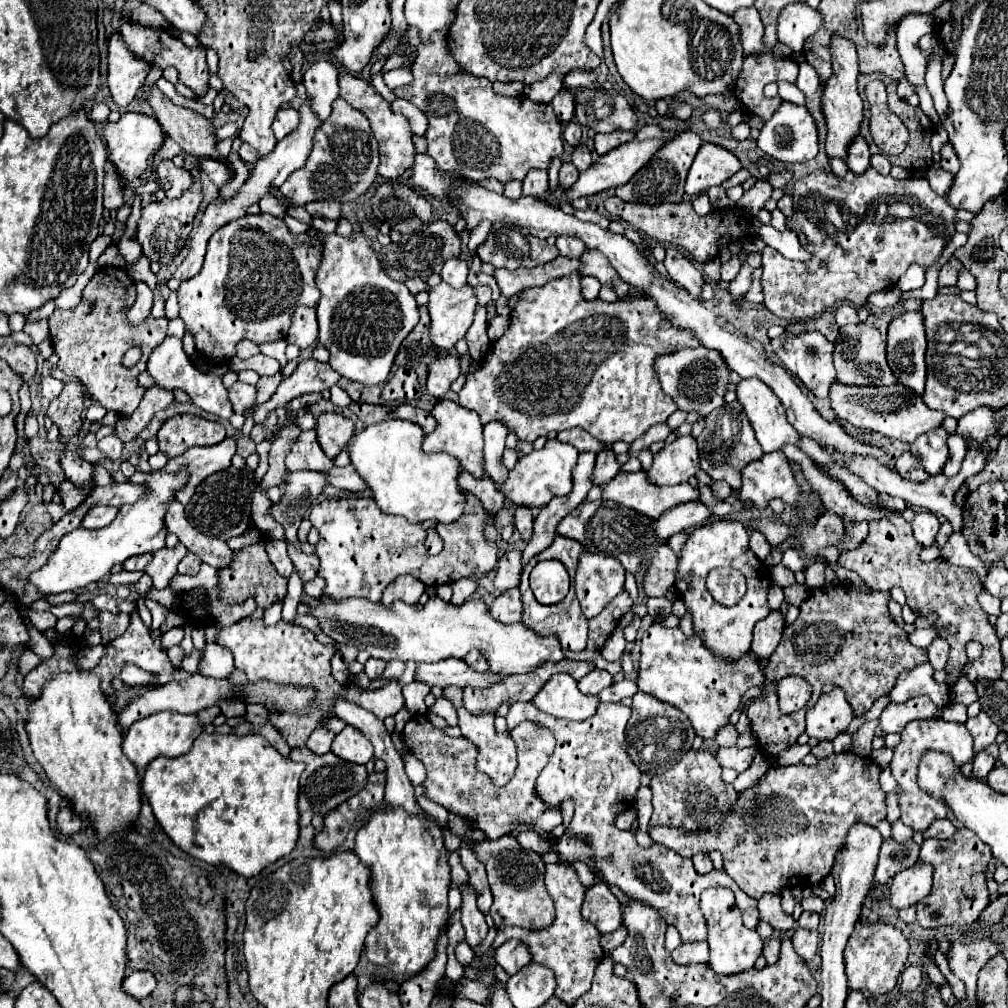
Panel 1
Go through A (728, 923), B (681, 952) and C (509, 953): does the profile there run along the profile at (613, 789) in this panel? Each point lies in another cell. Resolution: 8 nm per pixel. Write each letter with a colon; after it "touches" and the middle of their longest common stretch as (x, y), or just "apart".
A: touches (701, 908)
B: touches (694, 941)
C: apart

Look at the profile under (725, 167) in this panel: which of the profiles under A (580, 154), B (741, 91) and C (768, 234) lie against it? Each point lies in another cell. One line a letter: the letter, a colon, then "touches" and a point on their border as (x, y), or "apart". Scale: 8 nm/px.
A: apart
B: apart
C: apart

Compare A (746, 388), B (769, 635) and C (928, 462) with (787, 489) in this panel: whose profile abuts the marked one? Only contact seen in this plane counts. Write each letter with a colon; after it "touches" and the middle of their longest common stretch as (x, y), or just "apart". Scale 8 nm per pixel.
A: touches (773, 451)
B: apart
C: apart

